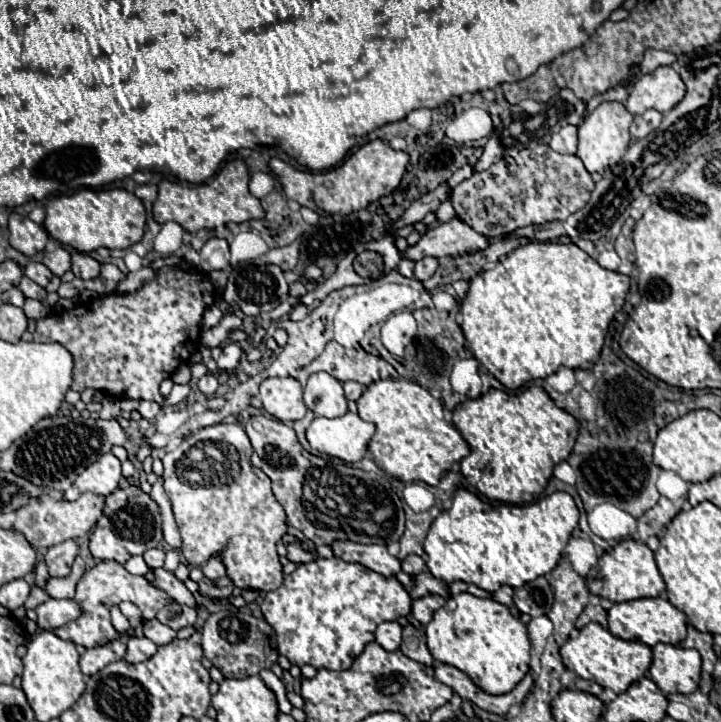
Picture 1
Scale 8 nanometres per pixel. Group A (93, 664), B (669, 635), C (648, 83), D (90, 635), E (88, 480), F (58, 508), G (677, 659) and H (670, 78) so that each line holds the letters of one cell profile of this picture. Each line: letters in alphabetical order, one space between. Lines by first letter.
A
B
C H
D
E
F
G

